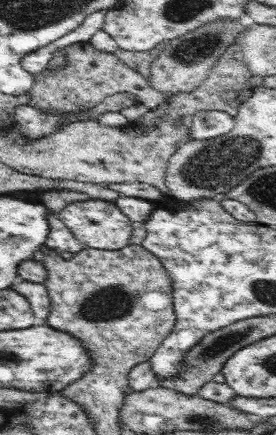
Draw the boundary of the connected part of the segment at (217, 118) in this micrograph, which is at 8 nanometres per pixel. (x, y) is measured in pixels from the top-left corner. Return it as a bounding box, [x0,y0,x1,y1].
[191,110,236,143]

